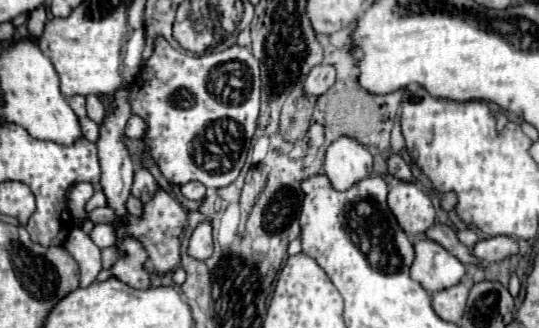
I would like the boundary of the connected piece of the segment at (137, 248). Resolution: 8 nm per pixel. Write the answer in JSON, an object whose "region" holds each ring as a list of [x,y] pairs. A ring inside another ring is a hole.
{"region":[[[126,235],[118,243],[118,259],[110,269],[104,269],[98,275],[98,281],[106,281],[108,277],[116,277],[118,281],[134,287],[134,289],[148,289],[152,285],[152,273],[146,269],[148,253],[136,241],[136,237]]]}

